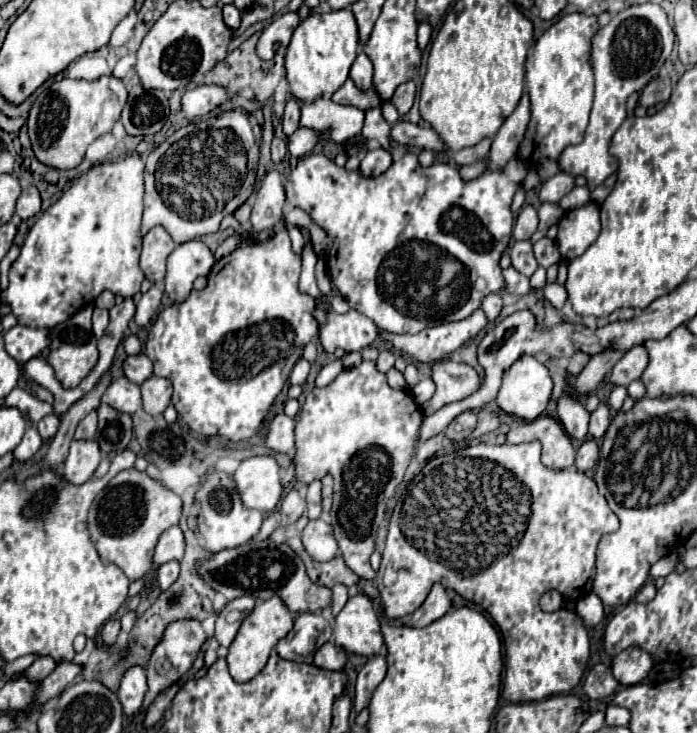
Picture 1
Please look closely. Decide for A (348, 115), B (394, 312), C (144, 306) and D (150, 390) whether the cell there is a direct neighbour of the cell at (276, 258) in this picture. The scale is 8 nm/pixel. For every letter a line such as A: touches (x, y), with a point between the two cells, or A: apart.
A: apart
B: apart
C: touches (153, 317)
D: touches (170, 383)

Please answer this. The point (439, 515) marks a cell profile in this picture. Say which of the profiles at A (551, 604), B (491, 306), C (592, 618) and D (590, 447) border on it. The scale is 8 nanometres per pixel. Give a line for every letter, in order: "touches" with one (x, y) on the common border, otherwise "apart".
A: touches (547, 591)
B: apart
C: touches (582, 619)
D: touches (580, 470)

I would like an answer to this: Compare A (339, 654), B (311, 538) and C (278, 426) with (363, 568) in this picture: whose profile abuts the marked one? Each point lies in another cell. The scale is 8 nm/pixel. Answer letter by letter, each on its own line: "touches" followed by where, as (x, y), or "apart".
A: apart
B: touches (333, 536)
C: touches (294, 435)

